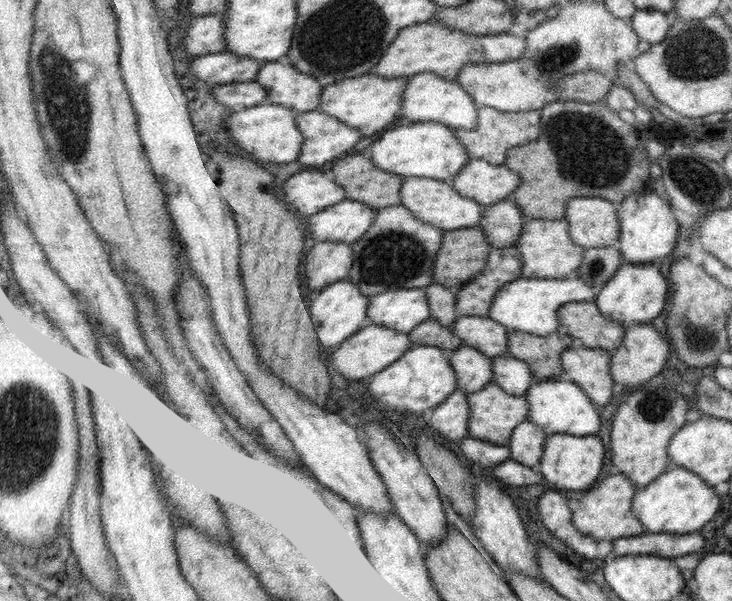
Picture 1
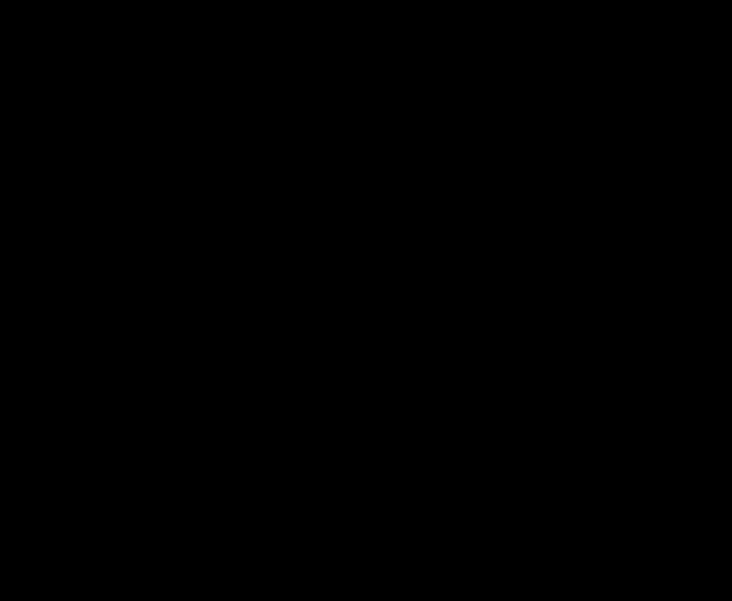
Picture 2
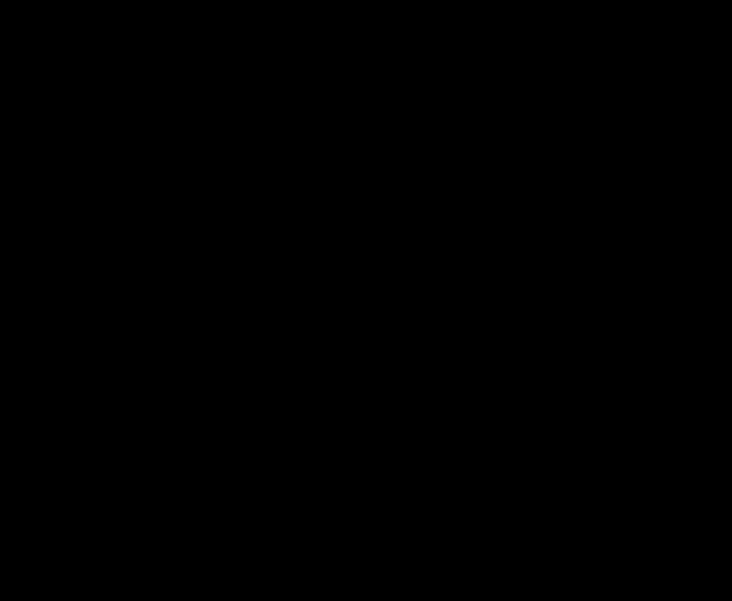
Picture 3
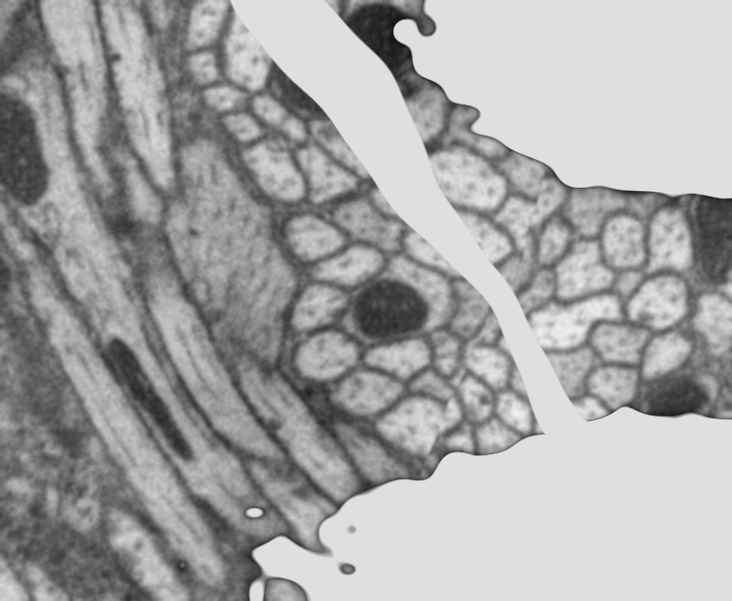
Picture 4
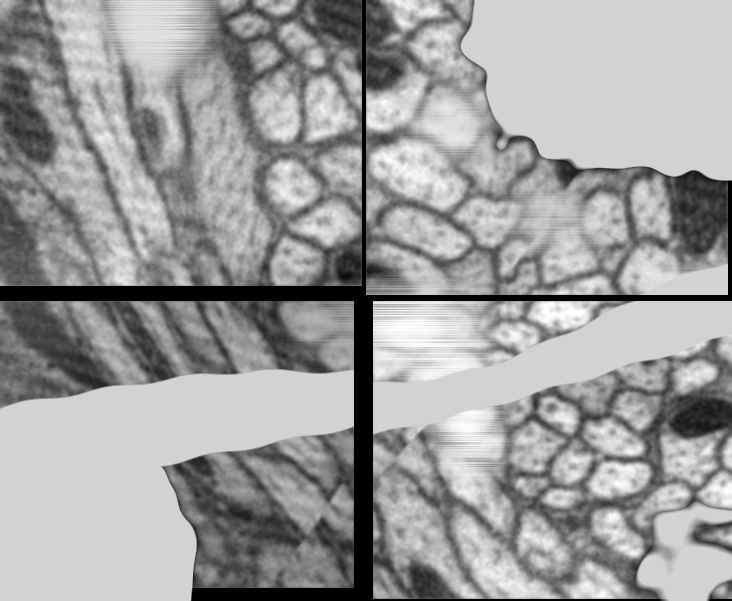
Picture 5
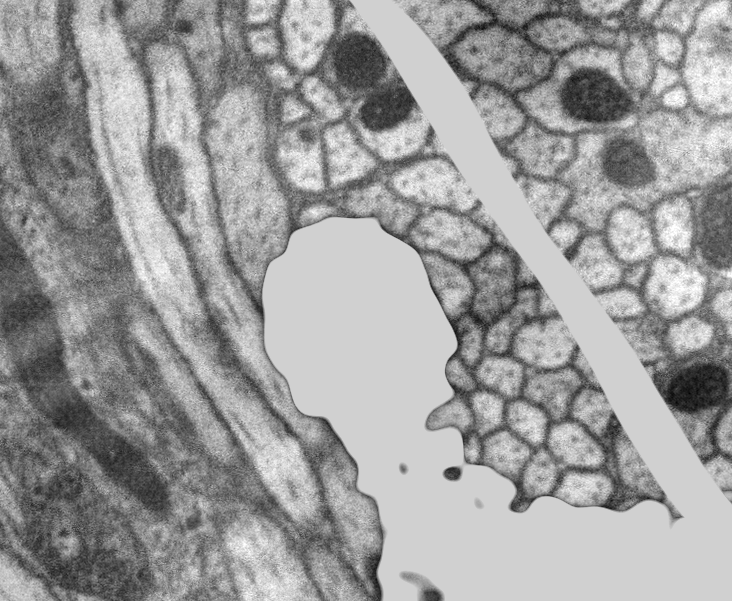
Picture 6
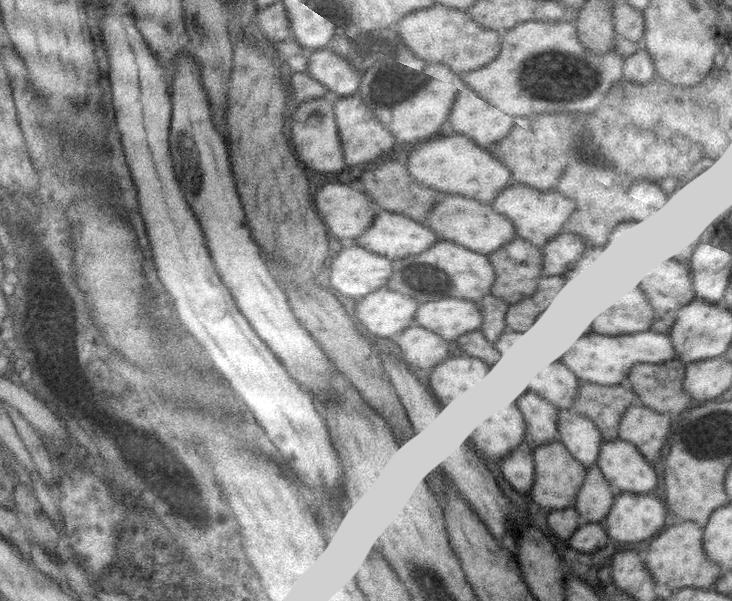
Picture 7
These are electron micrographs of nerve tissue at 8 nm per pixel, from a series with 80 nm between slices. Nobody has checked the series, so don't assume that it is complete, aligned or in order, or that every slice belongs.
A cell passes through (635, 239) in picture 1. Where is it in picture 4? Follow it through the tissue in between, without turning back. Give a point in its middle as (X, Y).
(670, 245)

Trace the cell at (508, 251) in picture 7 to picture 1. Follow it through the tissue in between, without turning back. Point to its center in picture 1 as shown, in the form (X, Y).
(462, 253)

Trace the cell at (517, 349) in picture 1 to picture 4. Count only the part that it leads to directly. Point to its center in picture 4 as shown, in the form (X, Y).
(566, 371)

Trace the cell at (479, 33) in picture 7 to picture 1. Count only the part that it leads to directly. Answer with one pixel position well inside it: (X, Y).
(425, 47)

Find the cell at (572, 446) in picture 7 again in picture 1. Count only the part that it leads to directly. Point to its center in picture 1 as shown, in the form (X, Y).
(511, 375)

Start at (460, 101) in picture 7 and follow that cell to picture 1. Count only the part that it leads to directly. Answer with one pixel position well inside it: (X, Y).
(424, 97)

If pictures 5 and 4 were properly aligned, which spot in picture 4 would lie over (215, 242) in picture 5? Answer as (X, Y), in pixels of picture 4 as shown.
(236, 288)

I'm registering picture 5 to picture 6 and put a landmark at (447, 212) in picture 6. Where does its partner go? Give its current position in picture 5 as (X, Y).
(430, 208)

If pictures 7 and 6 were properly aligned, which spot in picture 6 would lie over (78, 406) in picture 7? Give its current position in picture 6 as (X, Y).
(67, 415)

